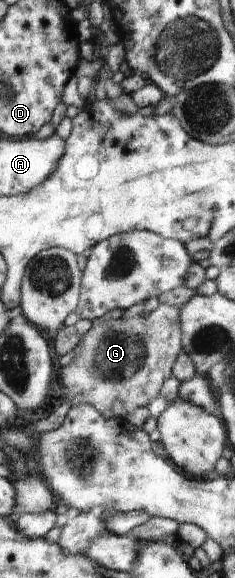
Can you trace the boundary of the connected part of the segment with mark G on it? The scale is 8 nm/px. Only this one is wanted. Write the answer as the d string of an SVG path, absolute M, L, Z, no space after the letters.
M162 303L155 311L148 315L148 317L138 315L130 319L130 315L128 315L128 319L122 317L117 320L116 315L114 315L114 317L112 317L112 315L108 315L108 317L104 317L104 319L96 321L96 327L93 327L85 335L82 344L78 347L78 349L76 349L75 353L77 356L74 361L69 366L62 369L62 381L64 384L63 391L67 399L74 399L75 405L80 403L90 403L93 407L98 407L98 411L100 411L103 415L108 416L109 419L129 419L130 415L134 414L134 411L137 411L140 407L148 407L154 399L158 399L160 395L163 395L163 388L165 387L165 384L169 382L170 377L174 376L174 369L177 366L178 359L181 358L182 353L185 352L185 324L184 321L182 321L182 306L183 305L169 305L167 303Z

